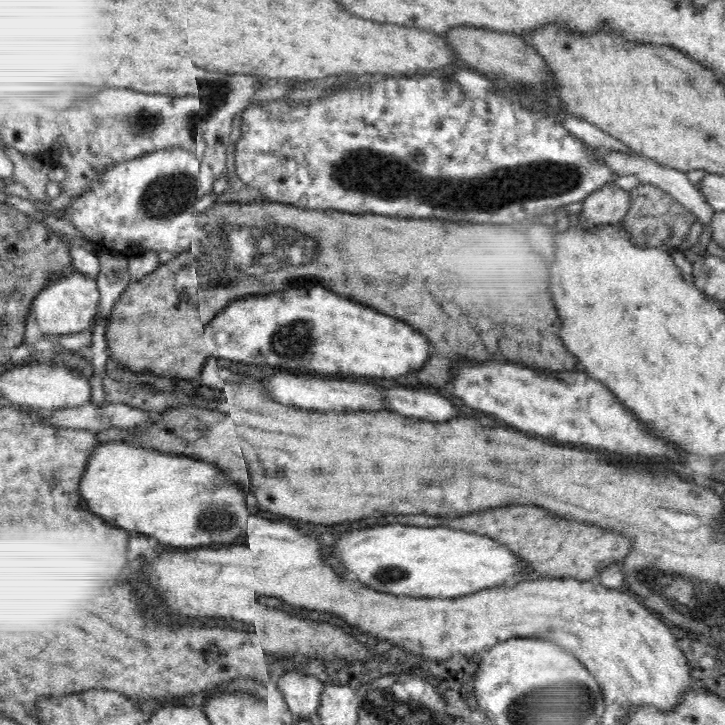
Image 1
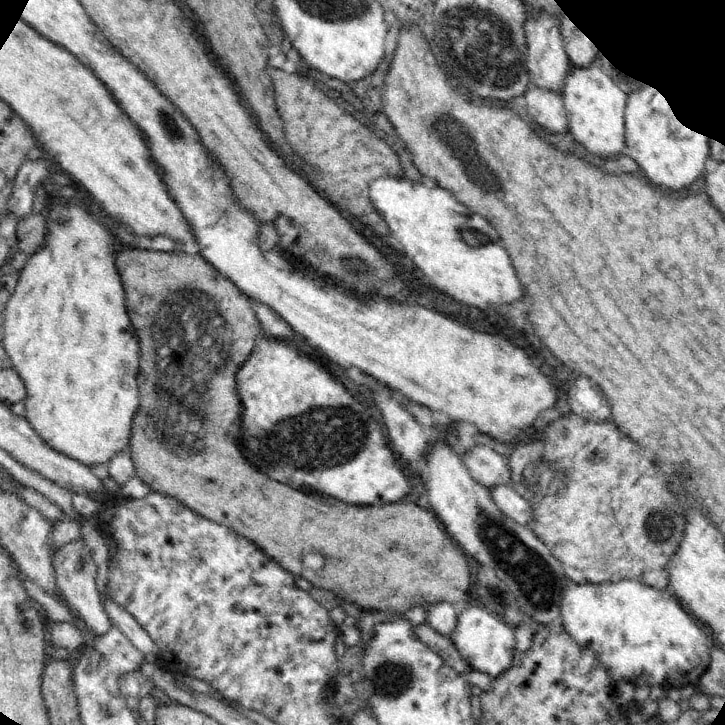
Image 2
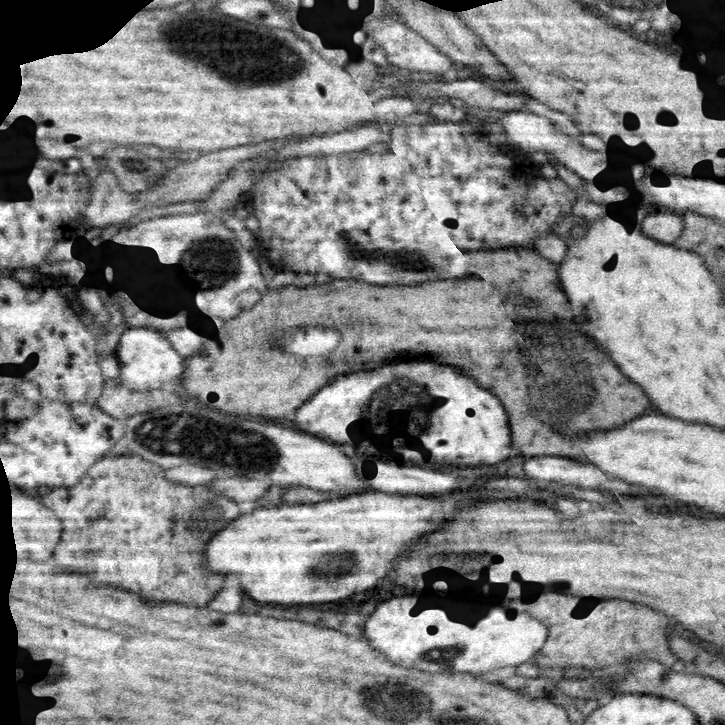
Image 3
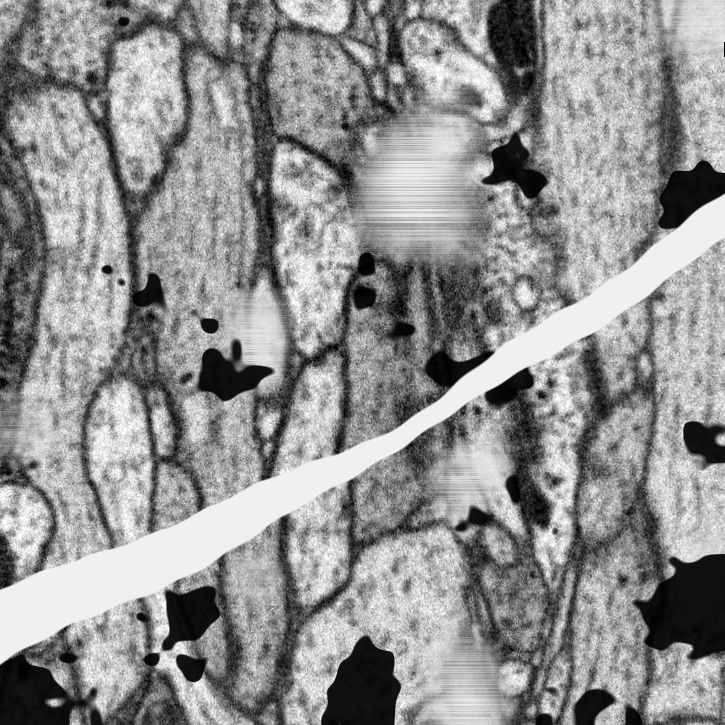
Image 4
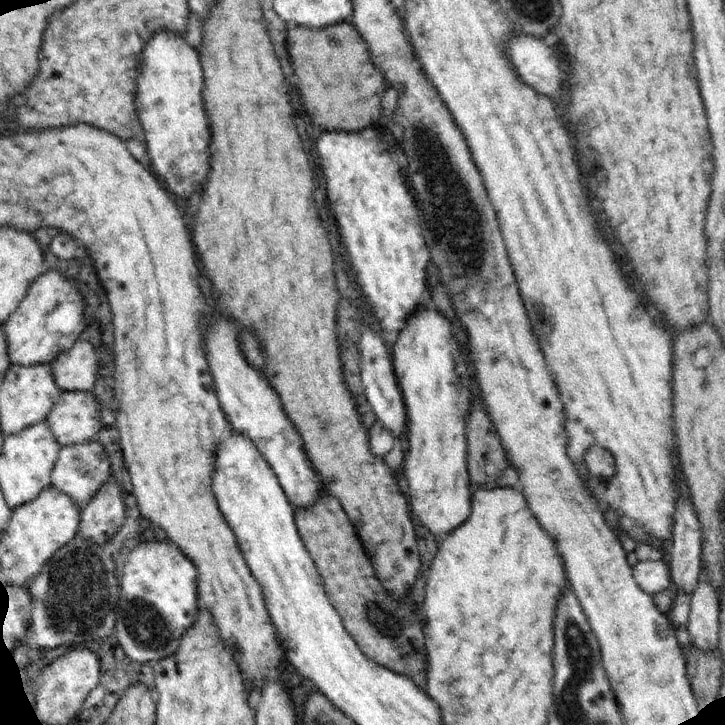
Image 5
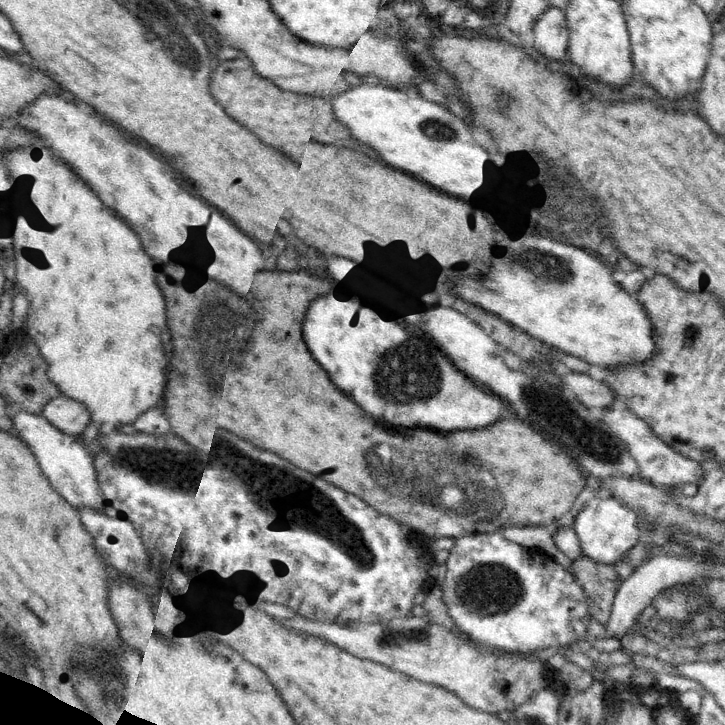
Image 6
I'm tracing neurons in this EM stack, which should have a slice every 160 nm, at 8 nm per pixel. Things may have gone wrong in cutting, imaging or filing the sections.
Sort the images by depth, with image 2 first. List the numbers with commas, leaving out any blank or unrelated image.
2, 3, 6, 1, 4, 5

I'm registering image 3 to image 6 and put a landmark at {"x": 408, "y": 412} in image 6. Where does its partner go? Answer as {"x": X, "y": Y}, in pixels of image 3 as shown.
{"x": 364, "y": 383}

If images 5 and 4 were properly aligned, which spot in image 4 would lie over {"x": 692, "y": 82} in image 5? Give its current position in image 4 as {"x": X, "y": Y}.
{"x": 649, "y": 164}

